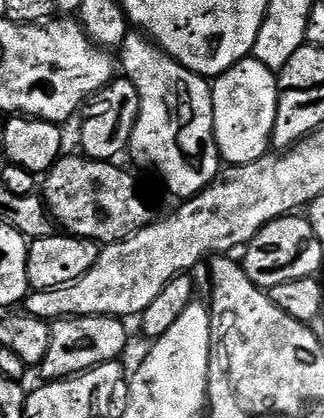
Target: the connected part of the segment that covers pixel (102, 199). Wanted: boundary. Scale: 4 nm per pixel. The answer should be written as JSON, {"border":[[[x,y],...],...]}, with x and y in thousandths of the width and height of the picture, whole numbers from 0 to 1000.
{"border":[[[188,378],[133,431],[130,474],[164,526],[182,541],[188,533],[213,565],[278,572],[299,586],[336,586],[398,572],[457,541],[457,495],[432,478],[417,433],[377,402],[358,400],[370,395],[244,378]]]}

